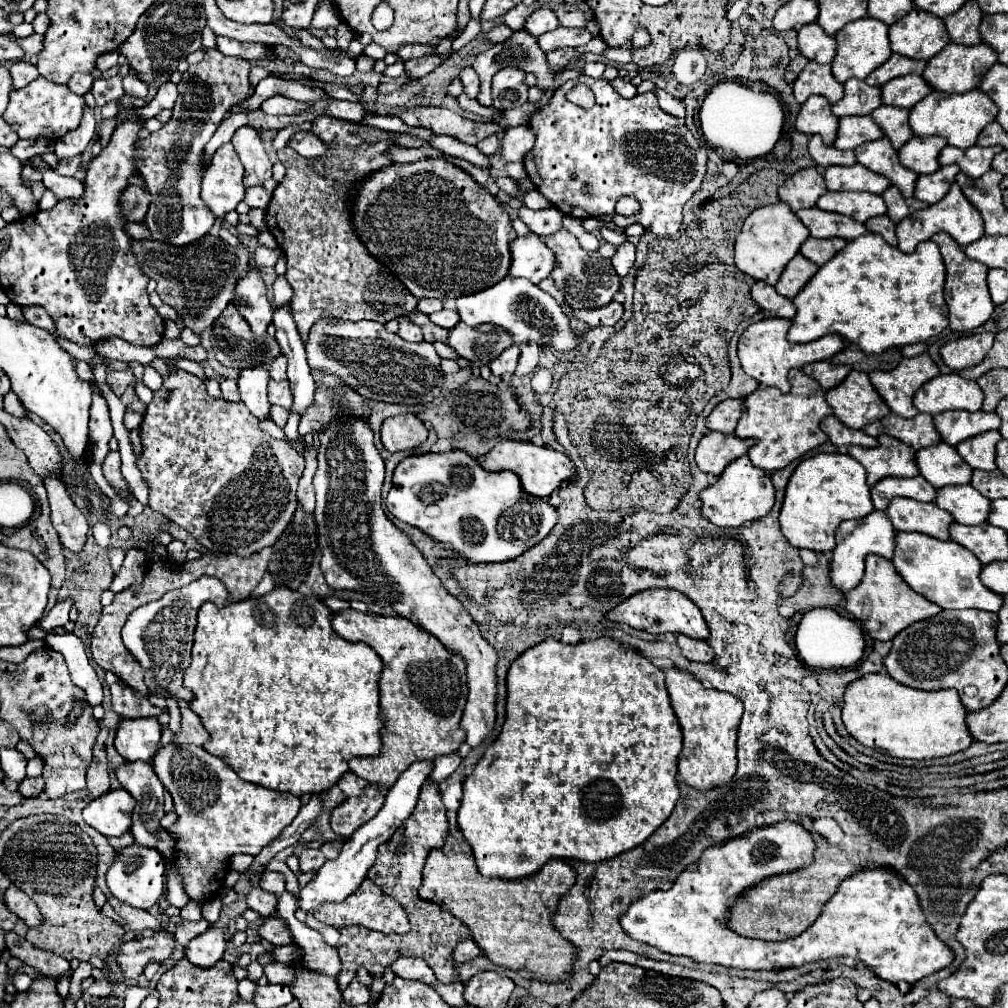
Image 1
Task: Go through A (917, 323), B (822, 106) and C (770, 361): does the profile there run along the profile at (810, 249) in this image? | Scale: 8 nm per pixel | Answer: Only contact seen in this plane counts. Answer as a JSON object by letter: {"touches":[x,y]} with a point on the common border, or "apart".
{"A":{"touches":[828,259]},"B":"apart","C":"apart"}

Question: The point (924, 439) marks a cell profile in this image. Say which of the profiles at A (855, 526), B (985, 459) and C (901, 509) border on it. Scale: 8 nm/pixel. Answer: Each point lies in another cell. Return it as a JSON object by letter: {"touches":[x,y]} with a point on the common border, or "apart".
{"A":"apart","B":"apart","C":"apart"}

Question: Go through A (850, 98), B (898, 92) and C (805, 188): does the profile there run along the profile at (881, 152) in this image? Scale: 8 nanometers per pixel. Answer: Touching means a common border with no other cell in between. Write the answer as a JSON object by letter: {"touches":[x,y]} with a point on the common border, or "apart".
{"A":"apart","B":"apart","C":"apart"}

